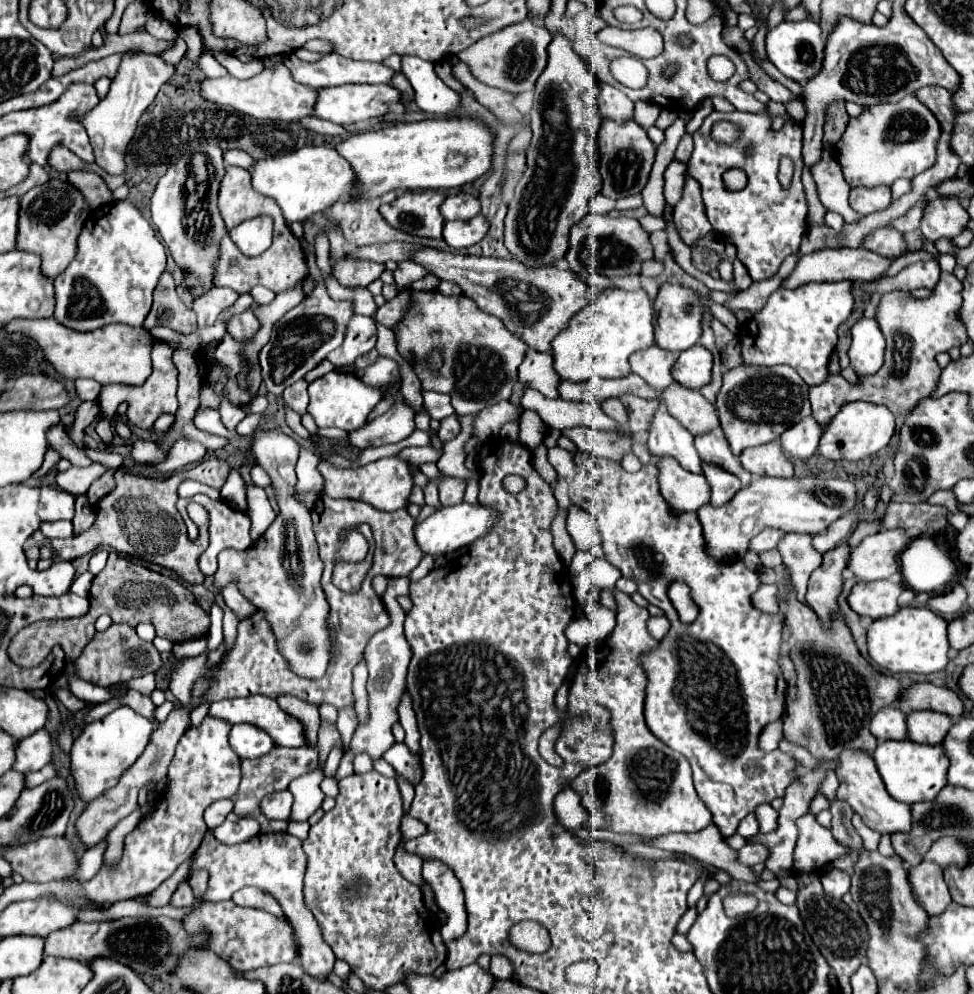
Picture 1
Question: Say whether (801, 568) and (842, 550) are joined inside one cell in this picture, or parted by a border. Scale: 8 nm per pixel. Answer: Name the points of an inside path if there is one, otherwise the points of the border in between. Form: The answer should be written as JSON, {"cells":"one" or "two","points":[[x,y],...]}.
{"cells":"two","points":[[806,602],[808,582],[811,573],[815,569],[817,569],[817,567],[819,567],[820,565],[820,562],[822,562],[822,554]]}

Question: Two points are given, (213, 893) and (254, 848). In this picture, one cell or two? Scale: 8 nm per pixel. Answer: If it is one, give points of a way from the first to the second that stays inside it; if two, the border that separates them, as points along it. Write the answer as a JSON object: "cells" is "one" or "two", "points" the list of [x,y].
{"cells":"one","points":[[214,893],[220,884],[235,874]]}

